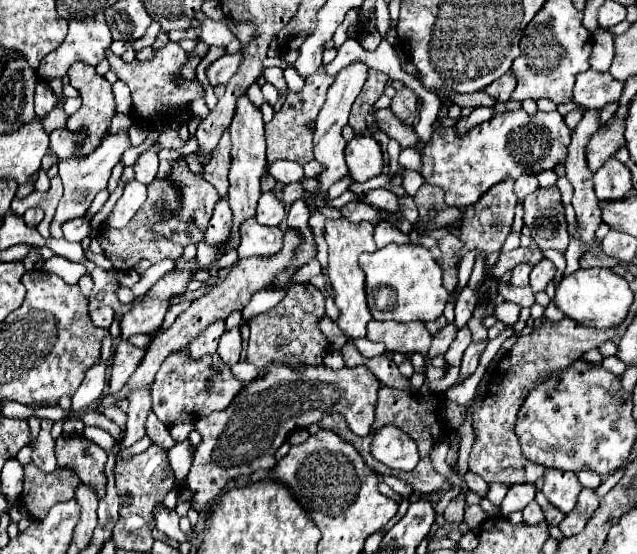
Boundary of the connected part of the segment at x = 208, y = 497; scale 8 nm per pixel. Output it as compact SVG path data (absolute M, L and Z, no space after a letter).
M269 363L267 375L259 375L247 383L227 409L213 411L195 421L195 431L203 437L195 449L195 459L187 475L195 511L201 513L215 497L219 497L227 481L239 475L251 475L259 469L269 471L275 465L275 451L287 441L293 429L307 429L329 413L341 413L347 427L357 436L368 435L374 421L379 387L381 383L365 365L333 371L325 365L289 367Z

